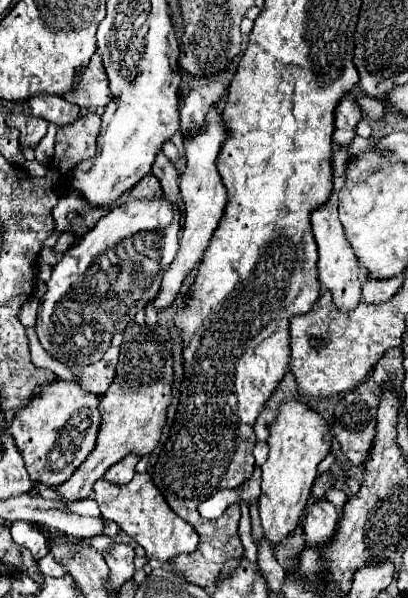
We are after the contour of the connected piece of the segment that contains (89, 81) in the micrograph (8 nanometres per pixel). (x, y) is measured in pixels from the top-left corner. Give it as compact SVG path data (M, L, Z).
M96 52L90 60L90 66L82 72L80 84L64 94L64 98L72 104L78 104L80 108L106 108L112 100L112 92L108 86L108 74L102 66L102 58Z

